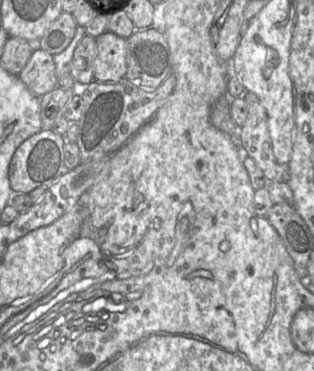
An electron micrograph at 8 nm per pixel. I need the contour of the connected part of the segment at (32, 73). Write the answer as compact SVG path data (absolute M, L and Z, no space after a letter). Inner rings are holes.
M34 47L30 59L18 77L37 97L58 86L53 56L39 47Z

